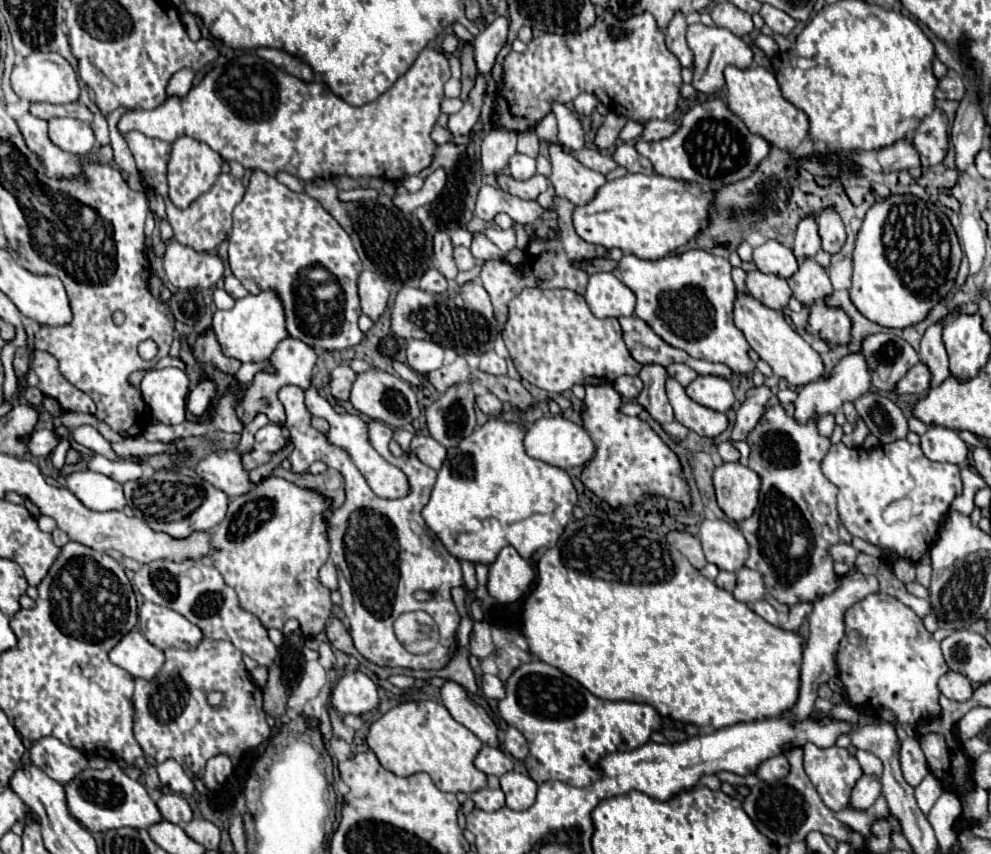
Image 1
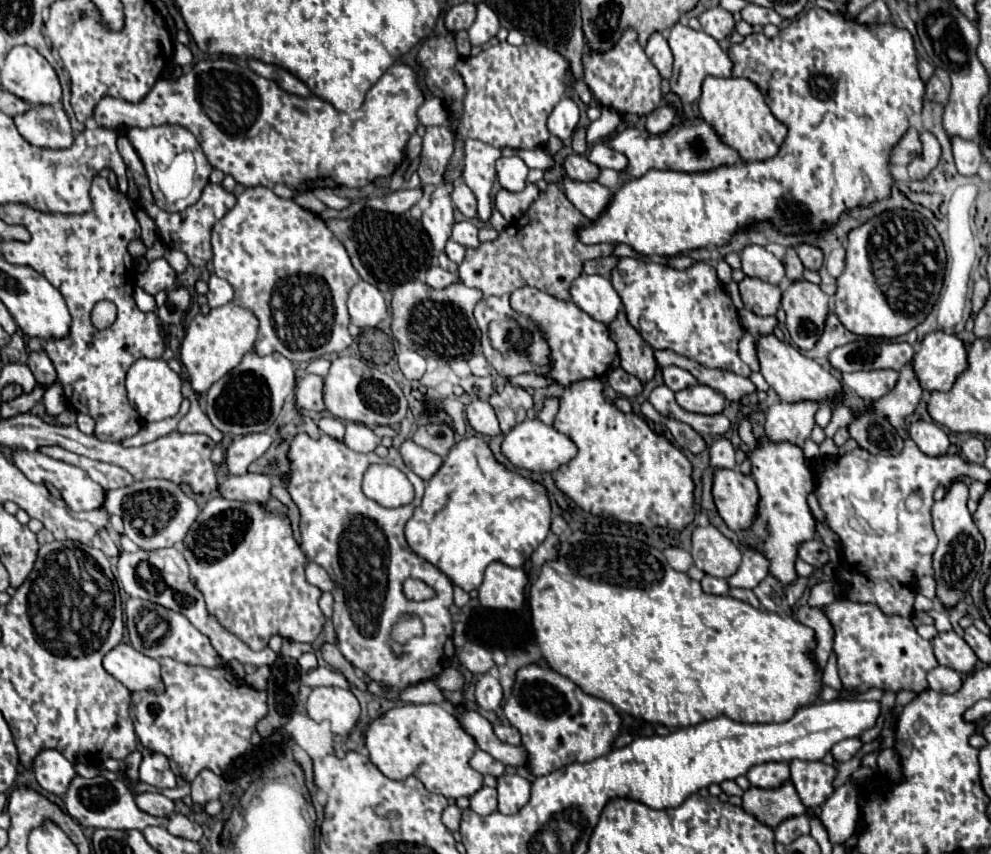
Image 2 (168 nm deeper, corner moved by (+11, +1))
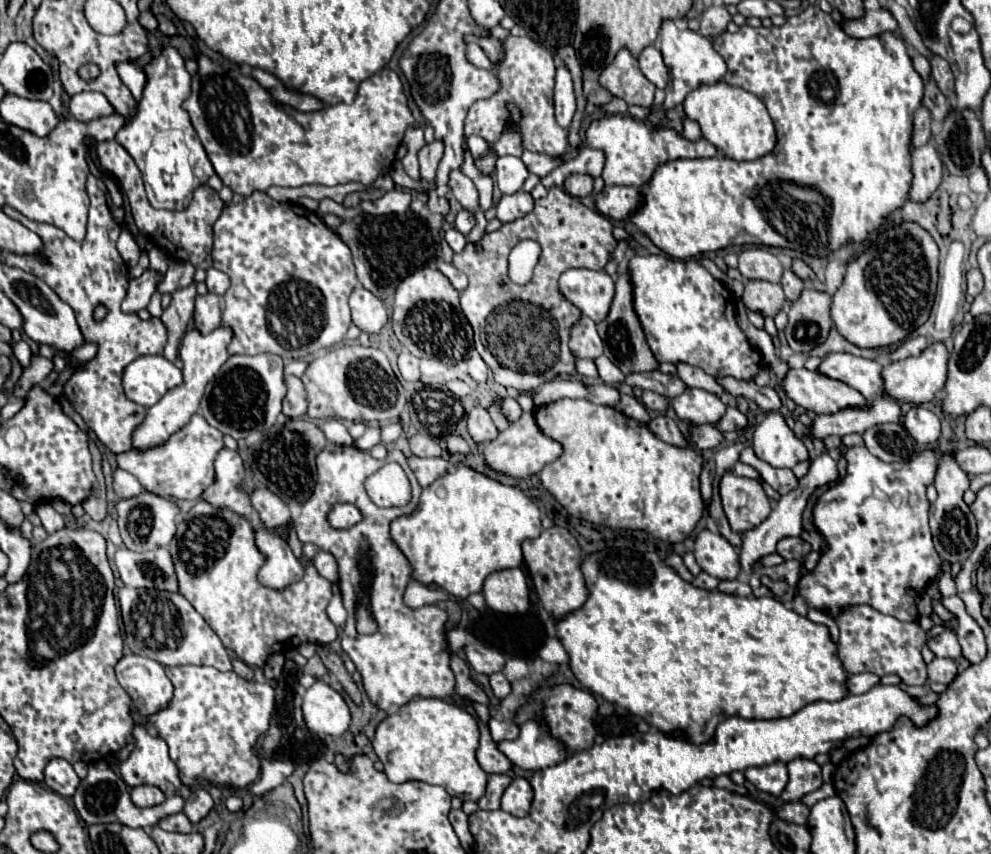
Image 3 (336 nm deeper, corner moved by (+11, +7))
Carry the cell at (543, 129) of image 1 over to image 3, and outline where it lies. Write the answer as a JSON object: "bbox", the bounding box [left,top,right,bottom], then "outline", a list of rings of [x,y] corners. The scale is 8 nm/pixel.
{"bbox":[564,174,594,198],"outline":[[[570,174],[564,180],[564,190],[580,198],[592,194],[592,186],[594,186],[594,178],[590,174]]]}

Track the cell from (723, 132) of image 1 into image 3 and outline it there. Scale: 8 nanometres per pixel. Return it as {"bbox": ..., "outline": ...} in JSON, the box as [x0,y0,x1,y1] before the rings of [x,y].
{"bbox":[586,116,718,186],"outline":[[[606,116],[604,120],[596,120],[586,130],[586,146],[600,148],[606,154],[606,164],[602,178],[606,184],[624,184],[624,186],[642,186],[652,176],[652,170],[658,164],[676,158],[712,158],[718,154],[718,148],[712,146],[706,138],[698,138],[696,142],[684,138],[674,128],[652,126],[650,122],[634,120],[632,116]]]}

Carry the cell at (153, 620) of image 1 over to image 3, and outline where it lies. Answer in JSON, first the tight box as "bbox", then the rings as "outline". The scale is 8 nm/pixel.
{"bbox":[118,586,232,672],"outline":[[[124,586],[118,592],[118,602],[124,620],[126,642],[134,654],[148,656],[164,666],[204,664],[222,672],[232,670],[224,644],[182,594]]]}

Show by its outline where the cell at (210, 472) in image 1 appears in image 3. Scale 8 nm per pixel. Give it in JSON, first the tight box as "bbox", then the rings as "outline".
{"bbox":[250,486,290,528],"outline":[[[256,486],[254,490],[250,490],[250,502],[256,508],[256,512],[260,514],[260,520],[268,528],[274,528],[274,526],[286,528],[286,524],[290,520],[290,510],[274,492],[270,492],[264,486]]]}

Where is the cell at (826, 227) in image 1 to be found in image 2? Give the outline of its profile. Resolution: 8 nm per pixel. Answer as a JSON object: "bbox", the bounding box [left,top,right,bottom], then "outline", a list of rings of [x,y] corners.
{"bbox":[796,244,824,272],"outline":[[[802,244],[802,246],[798,246],[796,252],[798,252],[798,258],[800,258],[800,262],[804,264],[806,270],[814,270],[814,272],[820,270],[822,260],[824,260],[820,248],[814,248],[814,246],[806,246],[806,244]]]}

